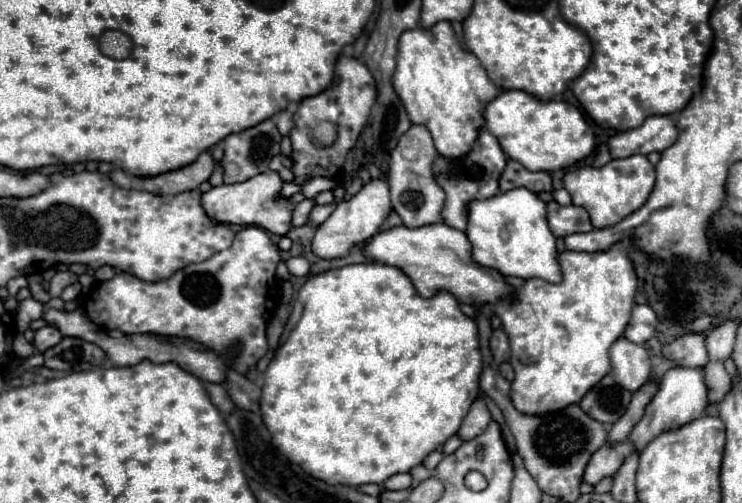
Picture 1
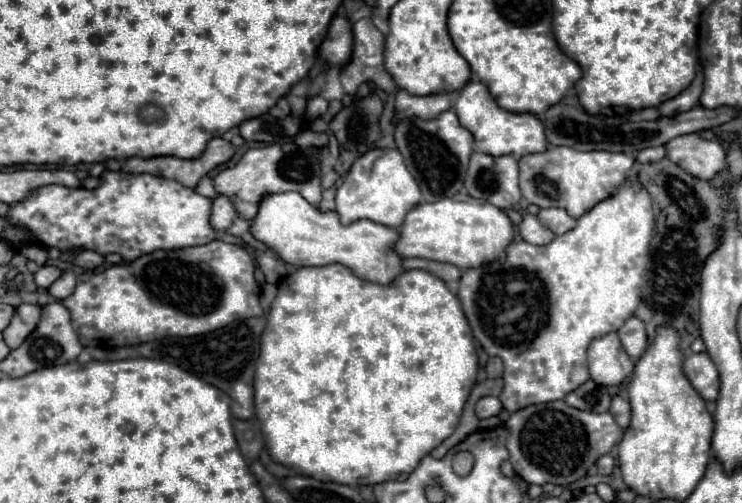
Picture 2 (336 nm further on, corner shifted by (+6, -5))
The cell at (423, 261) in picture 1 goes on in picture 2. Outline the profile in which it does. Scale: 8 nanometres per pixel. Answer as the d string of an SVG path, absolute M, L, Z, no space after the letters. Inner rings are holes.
M295 191L265 195L265 199L261 199L259 213L253 219L251 233L255 239L275 249L283 261L295 267L323 267L341 263L357 277L379 285L389 285L403 273L403 257L395 251L395 243L401 237L397 229L373 221L341 225L335 211L323 213Z

